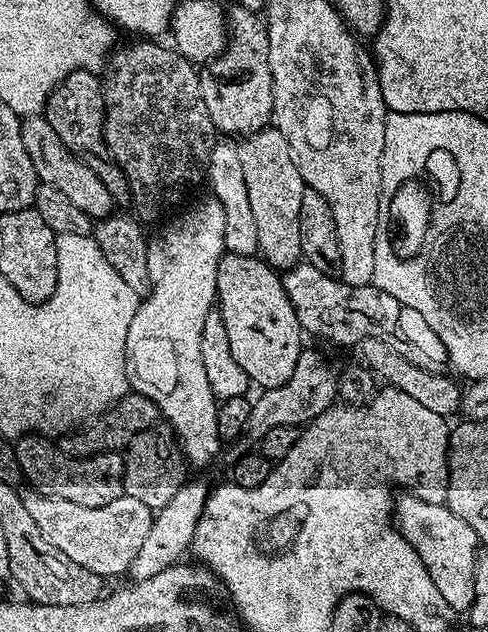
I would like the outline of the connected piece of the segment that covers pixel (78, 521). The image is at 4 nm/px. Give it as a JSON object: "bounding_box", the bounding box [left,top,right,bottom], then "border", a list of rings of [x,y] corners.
{"bounding_box":[23,491,154,579],"border":[[[35,491],[25,492],[23,499],[26,511],[30,511],[30,519],[34,519],[42,539],[46,539],[50,547],[58,547],[58,551],[62,551],[66,559],[74,559],[74,563],[86,567],[86,571],[94,571],[105,579],[116,577],[119,573],[127,574],[131,570],[132,561],[142,547],[142,539],[146,539],[146,531],[150,531],[154,516],[153,510],[148,509],[146,503],[138,503],[138,499],[126,496],[114,499],[114,503],[106,503],[106,507],[78,507],[78,503],[66,503],[66,499],[43,497]]]}

